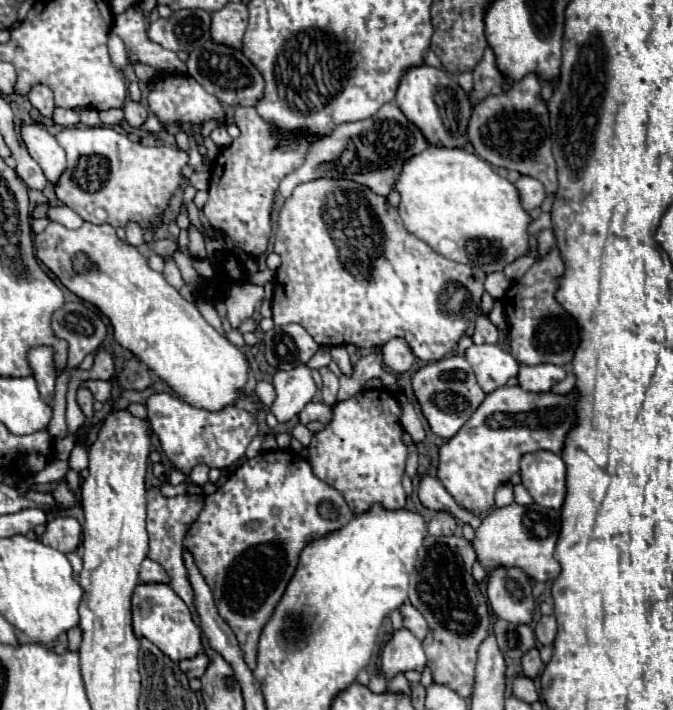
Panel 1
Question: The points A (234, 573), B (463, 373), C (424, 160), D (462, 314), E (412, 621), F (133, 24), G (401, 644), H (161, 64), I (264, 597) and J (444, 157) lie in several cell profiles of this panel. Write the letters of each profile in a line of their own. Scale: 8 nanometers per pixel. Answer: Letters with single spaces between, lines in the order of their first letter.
A I
B
C J
D
E
F H
G

